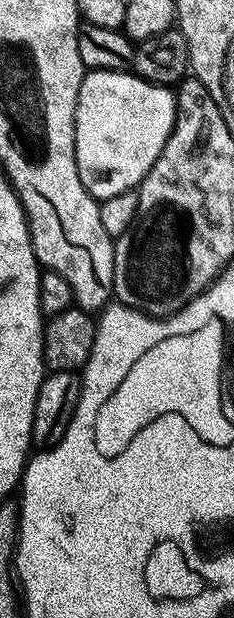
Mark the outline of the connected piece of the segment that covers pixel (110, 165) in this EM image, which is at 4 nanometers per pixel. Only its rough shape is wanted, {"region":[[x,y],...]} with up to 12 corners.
{"region":[[91,70],[75,108],[79,180],[104,200],[140,187],[177,100]]}

